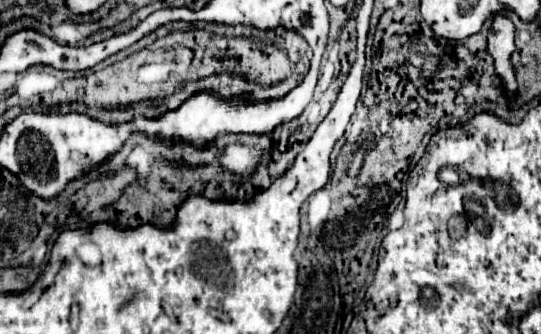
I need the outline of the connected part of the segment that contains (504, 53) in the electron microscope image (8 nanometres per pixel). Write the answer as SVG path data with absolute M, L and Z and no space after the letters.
M495 16L493 26L489 30L487 50L489 50L489 54L495 60L495 72L505 82L507 94L513 96L515 90L517 90L515 66L511 62L511 56L515 52L515 26L513 26L513 22L509 18Z

